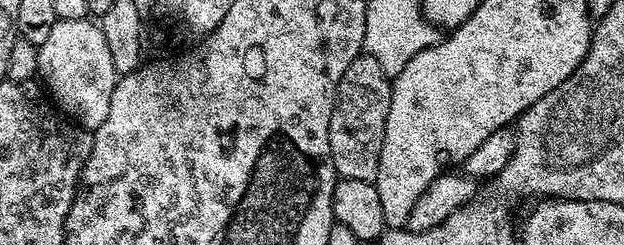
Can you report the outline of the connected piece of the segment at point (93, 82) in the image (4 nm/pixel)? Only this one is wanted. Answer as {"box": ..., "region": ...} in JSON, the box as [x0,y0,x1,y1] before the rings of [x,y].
{"box":[37,19,117,131],"region":[[[91,19],[85,21],[58,20],[55,22],[53,31],[49,31],[45,43],[41,43],[37,48],[39,50],[37,55],[38,76],[43,77],[42,84],[55,108],[64,117],[83,129],[94,131],[97,127],[101,127],[101,123],[105,123],[105,119],[109,115],[109,99],[113,99],[113,87],[117,74],[113,67],[113,59],[109,55],[109,46],[105,44],[105,35],[99,29],[98,24]]]}

